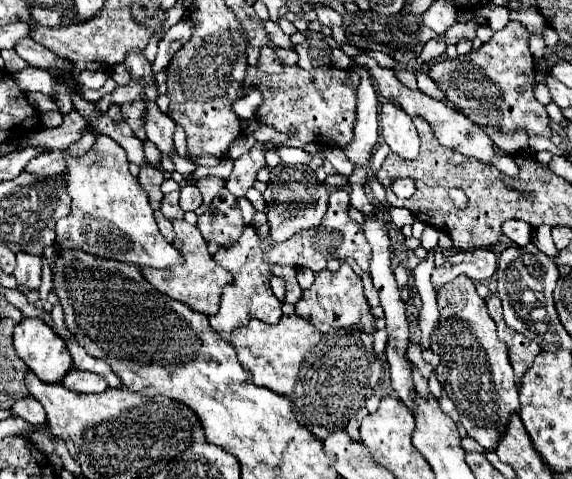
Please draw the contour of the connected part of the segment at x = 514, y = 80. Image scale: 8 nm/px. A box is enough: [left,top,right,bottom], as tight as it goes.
[429,22,551,138]

